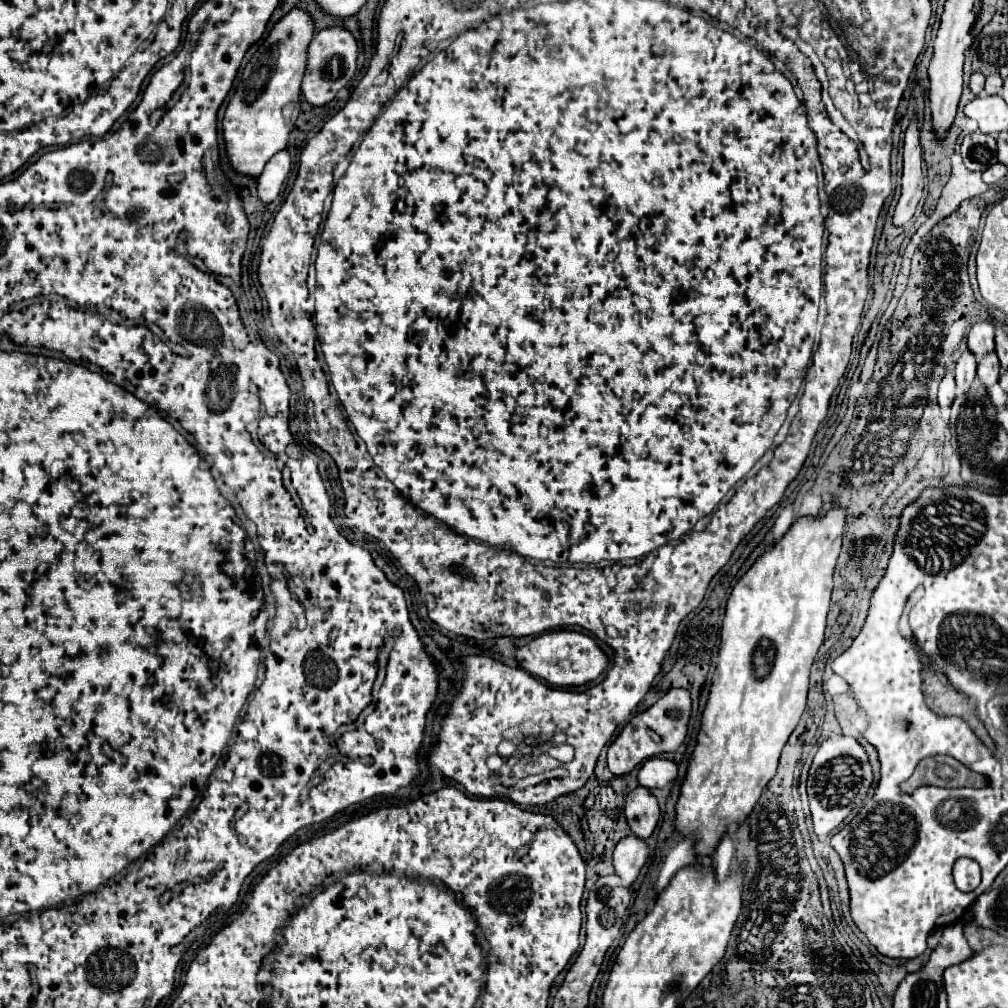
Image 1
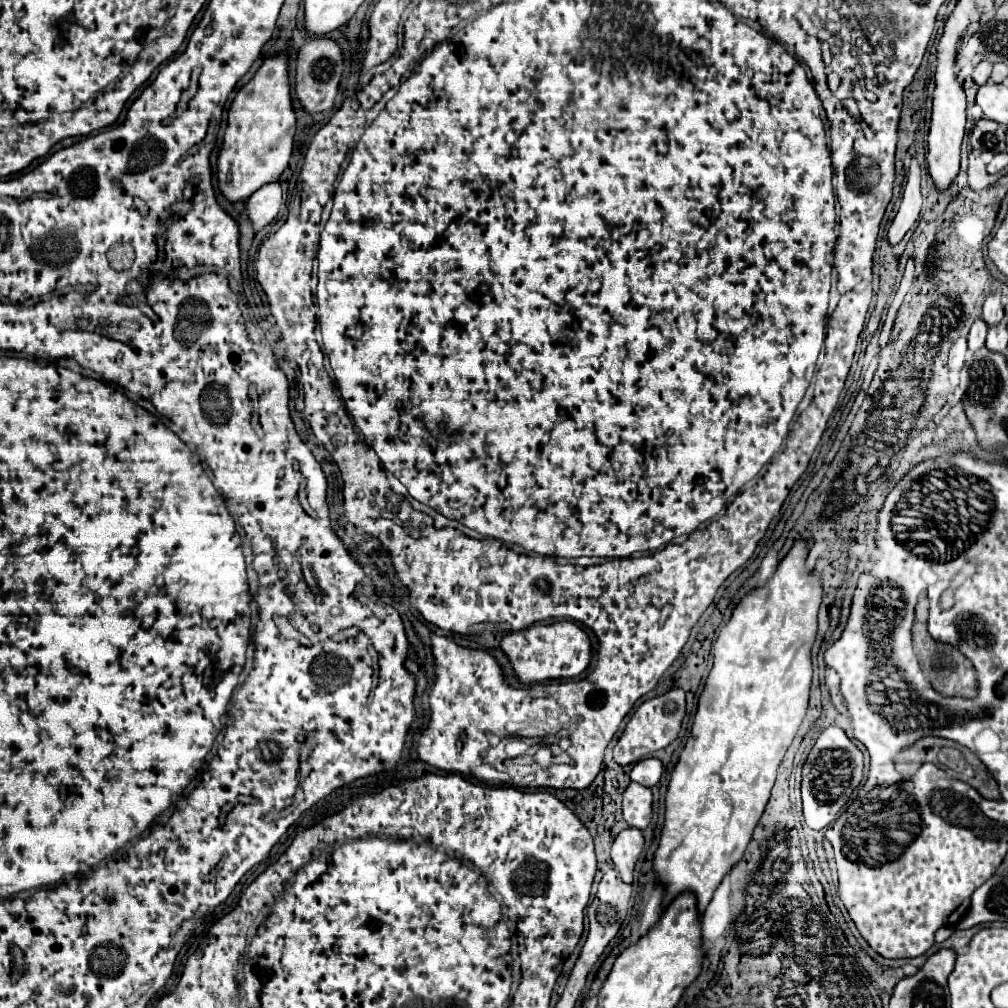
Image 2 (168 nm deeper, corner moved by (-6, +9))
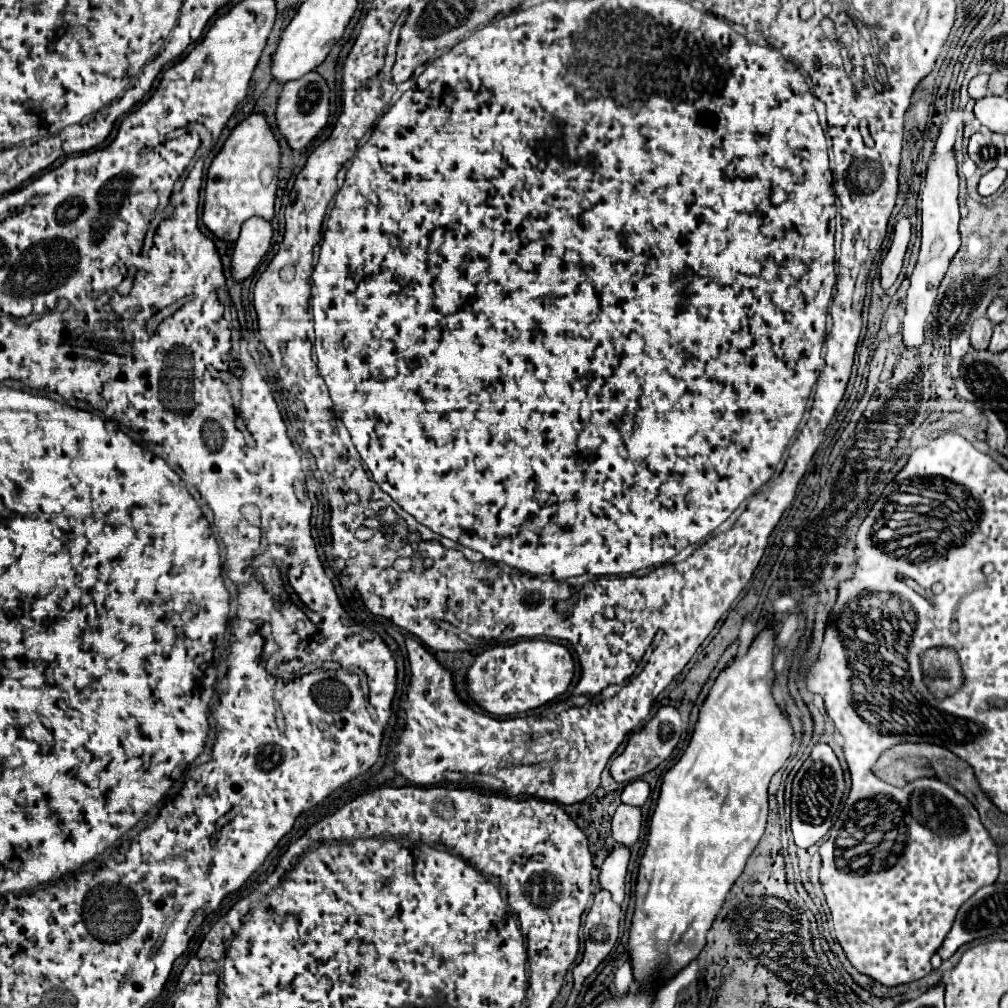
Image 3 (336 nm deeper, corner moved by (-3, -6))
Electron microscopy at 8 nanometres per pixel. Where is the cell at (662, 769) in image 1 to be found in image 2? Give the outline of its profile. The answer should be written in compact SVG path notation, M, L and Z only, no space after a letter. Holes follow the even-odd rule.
M647 757L643 761L639 761L633 769L631 769L631 781L641 783L645 787L653 787L659 783L663 775L663 763L655 757Z

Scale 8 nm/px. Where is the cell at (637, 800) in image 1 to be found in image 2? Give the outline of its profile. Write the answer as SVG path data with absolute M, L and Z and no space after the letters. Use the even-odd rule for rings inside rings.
M631 783L623 793L623 819L637 829L645 829L653 817L653 793L649 787Z

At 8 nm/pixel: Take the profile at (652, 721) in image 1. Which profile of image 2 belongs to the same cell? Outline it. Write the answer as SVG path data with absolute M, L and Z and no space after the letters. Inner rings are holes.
M669 689L667 693L641 703L637 707L637 711L633 713L633 717L629 719L629 723L625 725L625 731L613 749L615 763L619 763L621 767L633 765L633 763L649 757L651 753L667 747L671 741L677 739L683 717L685 717L685 691L683 689Z

